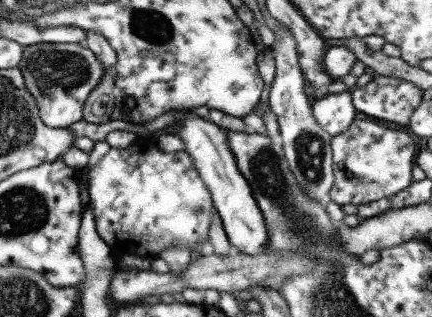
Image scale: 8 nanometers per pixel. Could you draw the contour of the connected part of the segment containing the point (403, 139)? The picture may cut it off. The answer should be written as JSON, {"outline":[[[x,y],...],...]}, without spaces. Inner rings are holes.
{"outline":[[[355,119],[347,130],[333,136],[332,164],[335,176],[329,200],[339,206],[362,205],[403,191],[412,182],[416,141],[402,129],[389,129],[363,119]]]}

